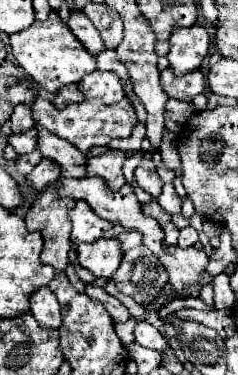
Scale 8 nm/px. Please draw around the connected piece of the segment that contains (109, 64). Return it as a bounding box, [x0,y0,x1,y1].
[97,50,129,86]

